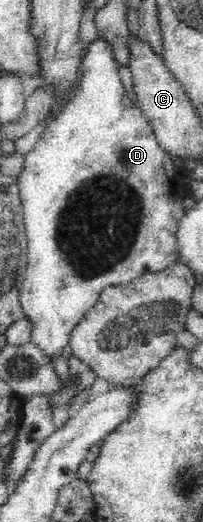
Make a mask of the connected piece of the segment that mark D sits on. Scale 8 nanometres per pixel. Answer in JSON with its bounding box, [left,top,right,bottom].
[16,40,187,362]

